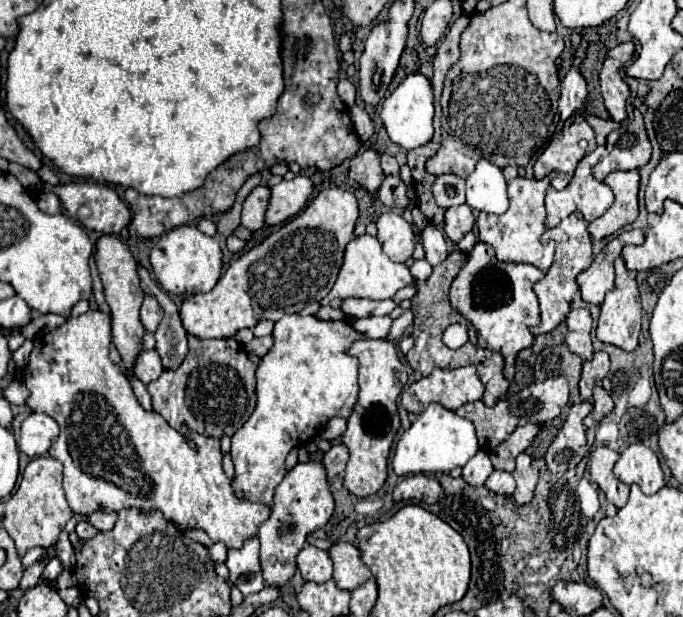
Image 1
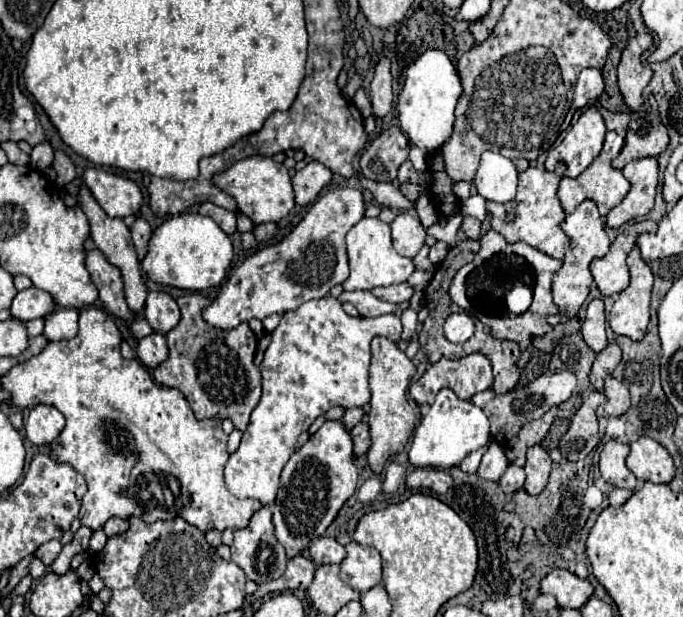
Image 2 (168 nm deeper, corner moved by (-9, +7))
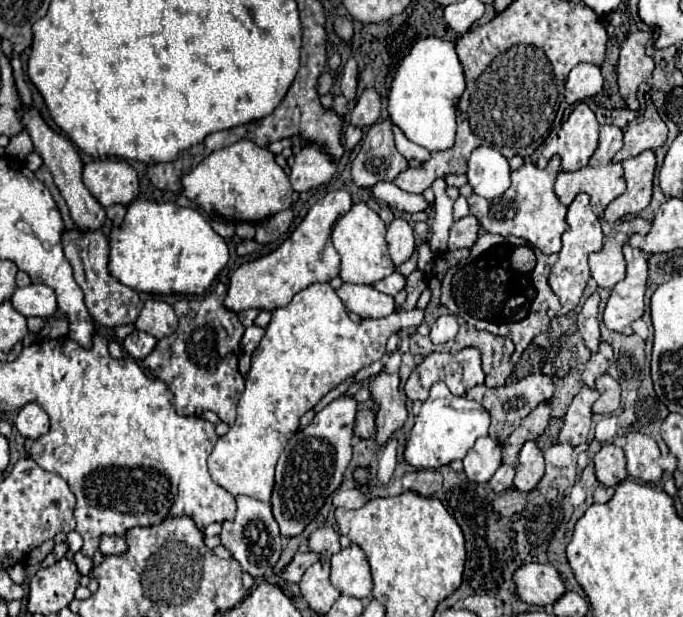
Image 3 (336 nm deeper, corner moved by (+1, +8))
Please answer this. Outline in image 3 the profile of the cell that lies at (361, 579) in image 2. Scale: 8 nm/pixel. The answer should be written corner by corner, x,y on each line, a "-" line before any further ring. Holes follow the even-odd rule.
350,545
330,559
332,573
330,581
342,595
352,595
356,599
366,599
372,595
370,565
364,551
358,545

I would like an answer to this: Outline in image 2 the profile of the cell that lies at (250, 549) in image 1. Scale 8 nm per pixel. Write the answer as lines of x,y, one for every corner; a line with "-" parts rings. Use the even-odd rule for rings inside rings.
262,506
260,510
254,512
250,518
250,524
242,530
234,532
234,542
230,546
232,550
232,562
236,562
248,580
254,580
256,584
266,584
276,578
280,578
286,570
286,550
284,546
274,538
274,524
272,524
272,514
268,506

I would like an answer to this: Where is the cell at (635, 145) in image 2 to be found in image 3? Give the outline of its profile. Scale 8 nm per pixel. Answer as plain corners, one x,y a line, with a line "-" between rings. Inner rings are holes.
648,101
646,109
638,113
634,121
630,121
624,129
624,147
614,155
614,161
620,163
624,159
636,157
646,149
656,149
666,143
666,125
660,119
656,107

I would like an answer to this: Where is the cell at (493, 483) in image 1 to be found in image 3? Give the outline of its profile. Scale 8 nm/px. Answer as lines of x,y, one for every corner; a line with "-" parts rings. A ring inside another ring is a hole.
500,465
500,469
492,475
492,479
488,481
490,487
500,493
504,489
510,489
512,487
512,481
514,481
514,467
510,465

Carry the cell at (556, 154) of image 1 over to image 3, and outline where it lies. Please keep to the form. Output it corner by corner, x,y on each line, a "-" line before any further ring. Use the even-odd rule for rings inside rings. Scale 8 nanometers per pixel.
578,103
560,131
548,139
538,155
538,167
544,169
552,155
560,155
562,171
578,171
598,147
598,121
586,103

